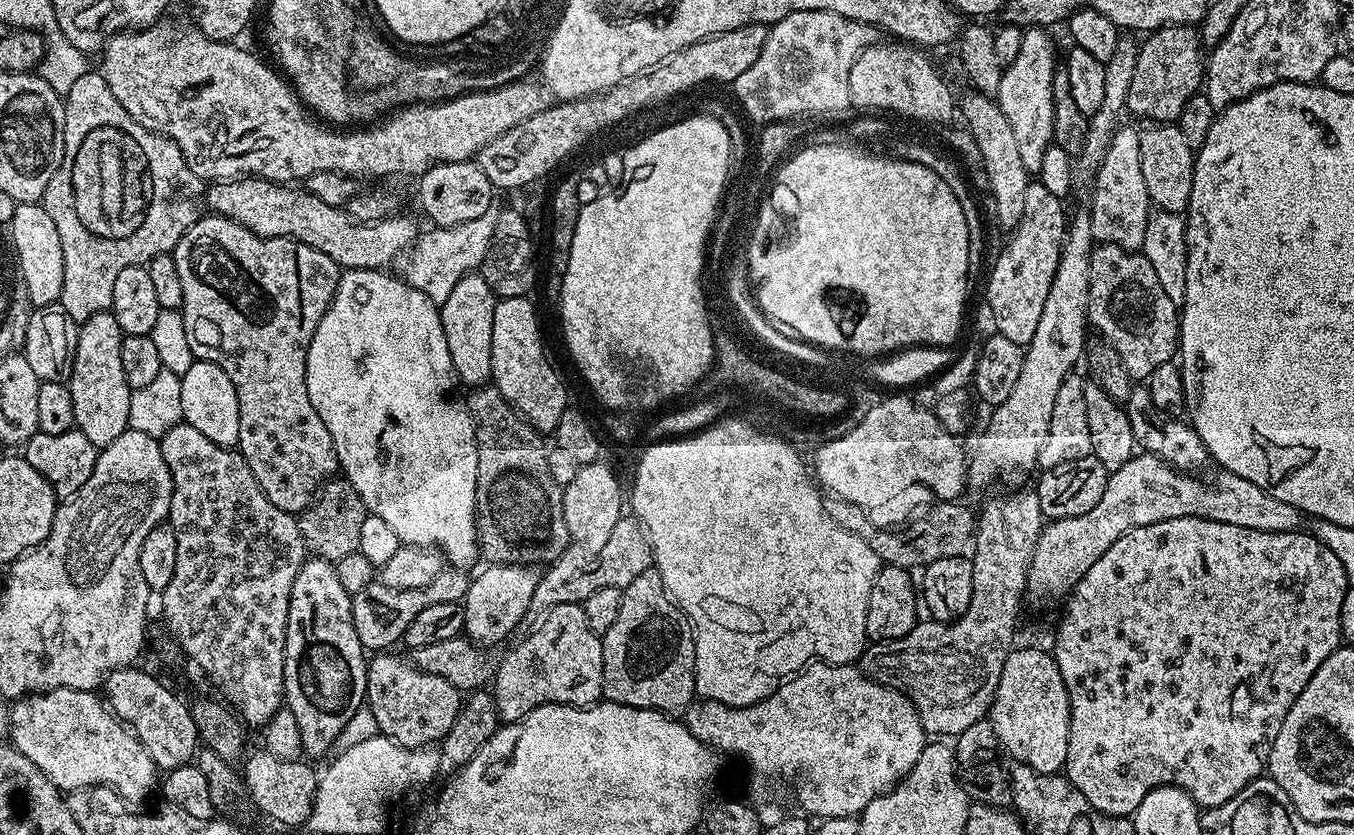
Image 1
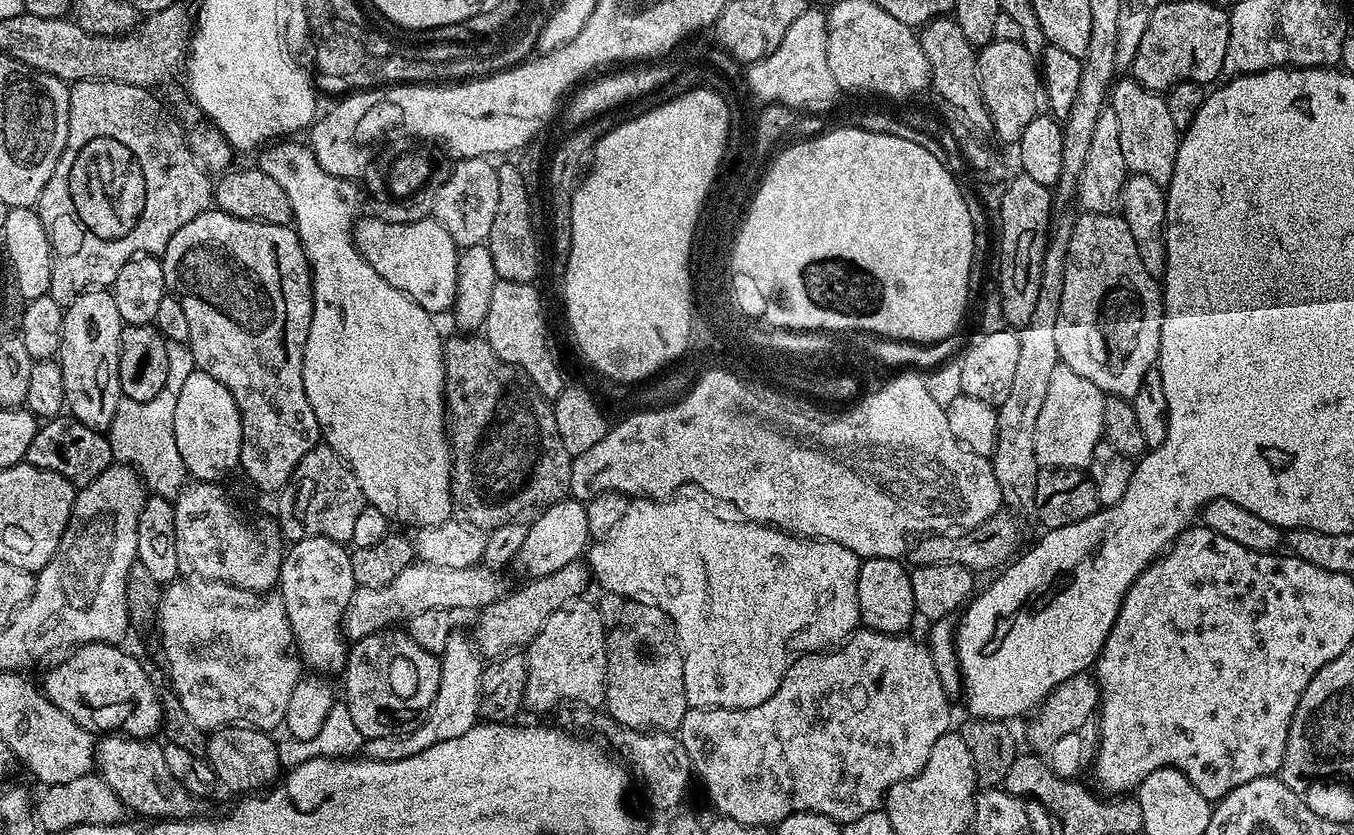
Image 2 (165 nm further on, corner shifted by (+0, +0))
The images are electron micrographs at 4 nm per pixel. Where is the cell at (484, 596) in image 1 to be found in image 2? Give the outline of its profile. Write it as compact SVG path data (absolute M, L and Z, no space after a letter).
M565 498L549 504L537 516L540 517L528 524L526 542L522 542L522 548L518 550L515 559L515 563L520 564L528 578L564 572L567 564L572 564L579 556L581 559L585 555L590 544L585 501Z

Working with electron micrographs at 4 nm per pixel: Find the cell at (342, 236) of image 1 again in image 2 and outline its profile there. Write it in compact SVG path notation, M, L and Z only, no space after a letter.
M434 218L409 224L375 219L357 219L354 225L356 249L363 254L366 262L370 262L370 266L374 266L374 270L378 270L378 274L382 274L382 278L386 278L386 282L390 282L390 286L414 298L418 306L433 314L447 313L456 300L458 286L460 252L454 238L450 238L447 230Z

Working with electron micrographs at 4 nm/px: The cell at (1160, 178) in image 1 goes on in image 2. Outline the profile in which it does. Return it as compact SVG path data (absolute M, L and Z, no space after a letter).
M1134 78L1127 79L1117 79L1110 88L1110 106L1118 118L1118 139L1122 145L1122 158L1126 162L1129 173L1154 178L1154 182L1167 186L1170 178L1174 176L1174 162L1178 158L1181 129L1174 126L1174 121L1170 118L1170 106L1161 93L1151 92Z

